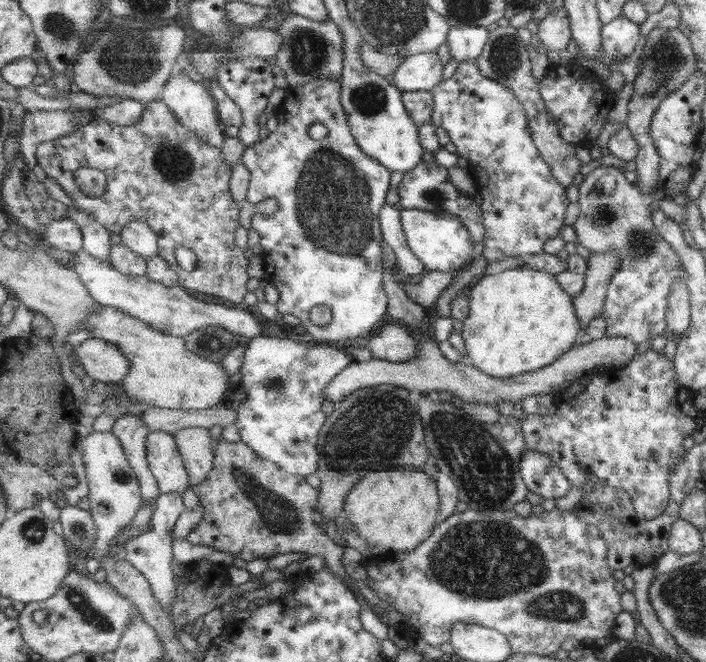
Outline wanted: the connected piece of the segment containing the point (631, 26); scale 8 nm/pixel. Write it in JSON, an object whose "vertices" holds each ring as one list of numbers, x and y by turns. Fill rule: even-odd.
{"vertices":[[620,16,601,27,600,52,608,62,621,63,637,44,639,25]]}

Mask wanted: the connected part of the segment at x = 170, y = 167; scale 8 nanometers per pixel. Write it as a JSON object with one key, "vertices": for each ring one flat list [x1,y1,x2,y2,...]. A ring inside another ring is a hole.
{"vertices":[[153,100,145,105,142,119,133,126,114,125,95,115,89,124,73,134,42,142,36,152,38,164,47,177,56,180,68,192,79,210,94,216,109,232,120,235,132,220,142,220,151,226,157,233,160,255,180,275,181,287,241,304,249,292,249,259,245,258,245,250,239,248,236,242,236,230,240,225,239,204,233,198,230,187,233,166,224,160,220,148,211,146,199,138,194,130,183,126,163,100],[83,166,101,170,107,176,105,192,99,198,85,198,75,184,72,172],[179,247,193,249,197,254,198,265,193,272,180,267,176,257]]}

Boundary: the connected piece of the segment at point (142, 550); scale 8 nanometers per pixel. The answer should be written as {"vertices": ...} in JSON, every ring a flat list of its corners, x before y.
{"vertices":[[162,493,156,500,156,509,150,519,152,529,148,533,144,533,143,536,131,537,131,539,123,542,119,547,121,555,133,564,137,570,141,570,145,578,151,582,151,589,154,595,168,612,172,610,172,604,176,597,175,589,177,589,175,570,178,560,174,557,174,537,172,536,172,531,176,527,181,514,186,511,181,493]]}

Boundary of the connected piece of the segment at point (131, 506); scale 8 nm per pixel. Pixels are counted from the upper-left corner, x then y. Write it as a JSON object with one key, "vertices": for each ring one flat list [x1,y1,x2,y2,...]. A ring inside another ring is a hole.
{"vertices":[[93,431,85,439,81,439,81,445,89,489,87,495,90,504,89,512,93,515,98,530,96,543,93,544,95,549,93,557,100,564,98,568,102,568,102,560,115,549,111,546,111,540,132,522,137,516,137,510,141,508,143,502,141,483,125,455,125,447,117,439,115,432]]}

